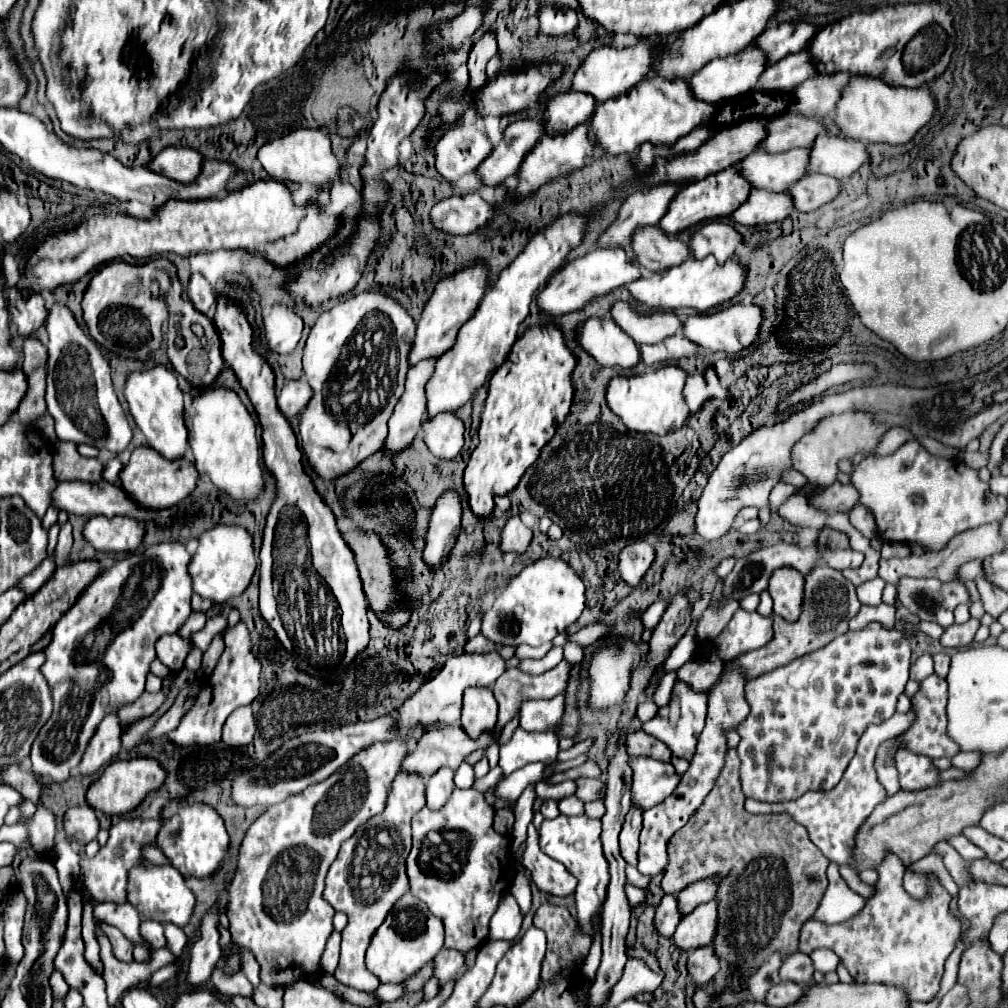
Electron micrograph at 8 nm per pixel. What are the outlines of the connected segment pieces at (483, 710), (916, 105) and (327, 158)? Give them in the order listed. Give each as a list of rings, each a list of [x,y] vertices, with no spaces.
[[[468,688],[468,692],[464,692],[462,726],[472,738],[486,730],[492,732],[496,726],[496,714],[498,704],[490,688]]]
[[[854,76],[842,92],[840,102],[836,104],[834,124],[846,138],[860,140],[864,144],[886,142],[886,144],[904,144],[914,138],[914,134],[932,118],[934,96],[928,88],[904,88],[888,86],[884,80],[870,76]]]
[[[300,128],[272,142],[266,142],[258,150],[258,160],[272,180],[310,184],[318,190],[328,190],[340,174],[340,164],[330,148],[330,134],[322,128]]]

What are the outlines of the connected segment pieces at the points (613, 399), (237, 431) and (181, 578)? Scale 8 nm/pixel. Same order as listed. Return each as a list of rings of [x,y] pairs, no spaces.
[[[664,366],[642,376],[616,376],[608,384],[608,406],[634,432],[664,436],[686,424],[690,410],[682,396],[688,374],[678,366]]]
[[[218,386],[194,398],[192,408],[186,408],[186,426],[190,432],[190,448],[196,458],[196,470],[206,474],[212,484],[230,494],[236,502],[252,502],[264,492],[264,470],[260,466],[260,442],[256,422],[230,388]]]
[[[180,542],[150,546],[138,554],[130,554],[112,566],[100,570],[94,584],[80,594],[68,612],[56,622],[52,640],[44,648],[46,662],[40,666],[42,676],[52,688],[54,712],[32,744],[32,772],[44,782],[66,782],[70,772],[80,764],[82,754],[96,734],[100,720],[106,714],[116,714],[122,706],[132,704],[144,692],[144,682],[150,672],[150,662],[156,658],[154,644],[164,634],[176,634],[184,620],[192,614],[192,580],[188,576],[190,554]]]

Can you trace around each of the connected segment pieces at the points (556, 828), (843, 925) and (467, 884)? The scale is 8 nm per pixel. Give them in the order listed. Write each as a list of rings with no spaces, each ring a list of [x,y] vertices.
[[[558,816],[550,822],[542,822],[540,826],[540,848],[544,854],[548,854],[550,858],[562,862],[576,878],[578,878],[578,886],[574,892],[576,898],[576,924],[578,924],[578,932],[580,934],[588,934],[590,938],[594,938],[594,918],[600,918],[600,904],[604,904],[604,896],[606,896],[606,888],[608,888],[608,862],[604,858],[602,852],[602,842],[600,842],[600,832],[602,832],[602,824],[596,824],[596,818],[588,818],[588,816],[576,816],[576,818],[568,818],[568,816]]]
[[[888,854],[876,872],[876,892],[850,920],[826,924],[810,918],[804,922],[800,952],[810,954],[816,948],[830,948],[842,958],[856,982],[900,984],[906,988],[910,1000],[930,1002],[940,988],[944,962],[962,932],[960,920],[950,912],[950,894],[938,878],[932,878],[928,900],[910,898],[902,888],[902,860],[896,854]]]
[[[454,790],[442,810],[422,808],[412,818],[412,850],[406,860],[406,874],[410,880],[410,894],[424,900],[434,916],[444,922],[446,948],[468,952],[478,948],[488,938],[488,924],[498,908],[502,892],[510,888],[514,878],[514,860],[510,852],[510,838],[500,836],[492,826],[494,810],[486,804],[484,796],[476,790]]]

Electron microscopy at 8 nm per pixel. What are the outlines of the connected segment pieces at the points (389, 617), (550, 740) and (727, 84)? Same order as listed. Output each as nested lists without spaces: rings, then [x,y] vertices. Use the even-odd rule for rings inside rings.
[[[346,530],[342,534],[344,534],[344,540],[348,542],[348,546],[352,548],[354,556],[356,556],[356,564],[358,564],[360,578],[362,578],[362,584],[364,584],[364,594],[368,598],[368,604],[376,612],[376,616],[384,616],[384,620],[392,628],[404,626],[408,622],[410,614],[408,614],[408,608],[400,606],[400,596],[396,594],[396,578],[392,574],[392,566],[388,562],[388,552],[382,546],[380,538],[374,532],[364,534],[360,530]]]
[[[516,728],[512,740],[500,746],[500,768],[506,776],[514,770],[530,764],[542,762],[554,766],[558,756],[558,738],[554,732],[526,732]]]
[[[748,46],[738,54],[732,54],[732,56],[726,56],[726,58],[716,58],[716,60],[708,62],[704,68],[700,68],[696,74],[690,76],[688,86],[692,88],[692,94],[694,94],[696,100],[716,104],[720,100],[740,96],[740,94],[752,90],[756,86],[760,74],[764,72],[764,68],[766,68],[766,56],[758,48]]]

